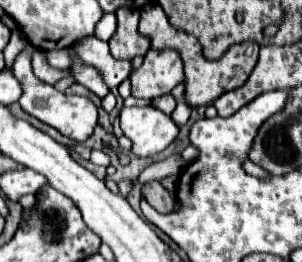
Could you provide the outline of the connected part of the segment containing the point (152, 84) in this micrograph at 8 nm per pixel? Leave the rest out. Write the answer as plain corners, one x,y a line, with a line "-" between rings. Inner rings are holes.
150,49
144,63
132,71
132,95
154,99
170,93
176,85
184,83
184,69
180,53
174,49

